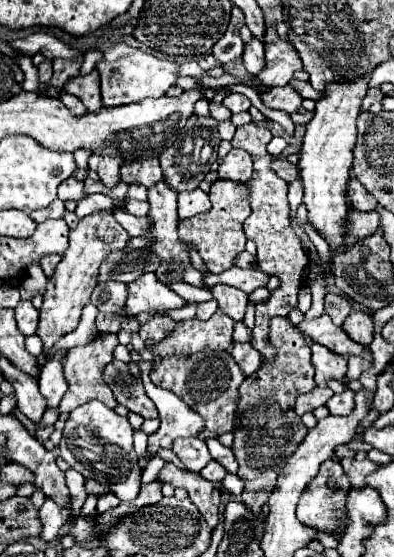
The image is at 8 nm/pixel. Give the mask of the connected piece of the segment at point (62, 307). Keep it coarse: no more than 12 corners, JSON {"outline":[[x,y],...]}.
{"outline":[[113,211],[69,231],[43,295],[37,335],[47,353],[73,331],[101,261],[129,241]]}

